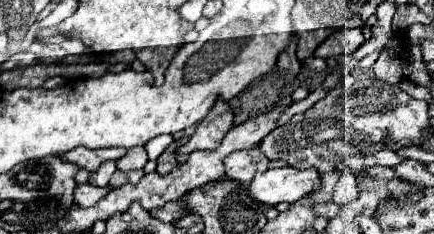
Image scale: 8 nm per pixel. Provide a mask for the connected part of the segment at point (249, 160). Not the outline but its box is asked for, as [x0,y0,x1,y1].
[224,150,268,182]

